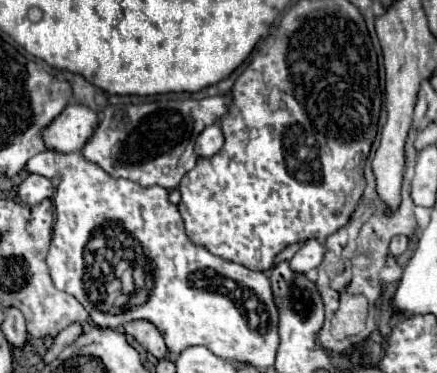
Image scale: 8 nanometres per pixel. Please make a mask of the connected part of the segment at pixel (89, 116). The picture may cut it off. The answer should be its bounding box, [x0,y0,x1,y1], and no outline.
[43,104,97,152]

